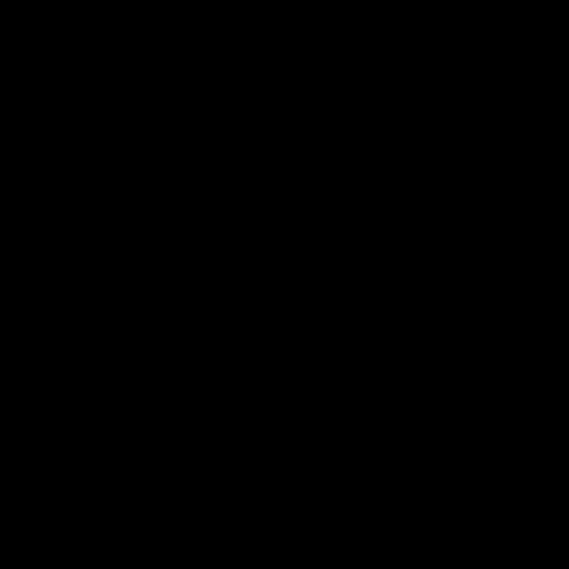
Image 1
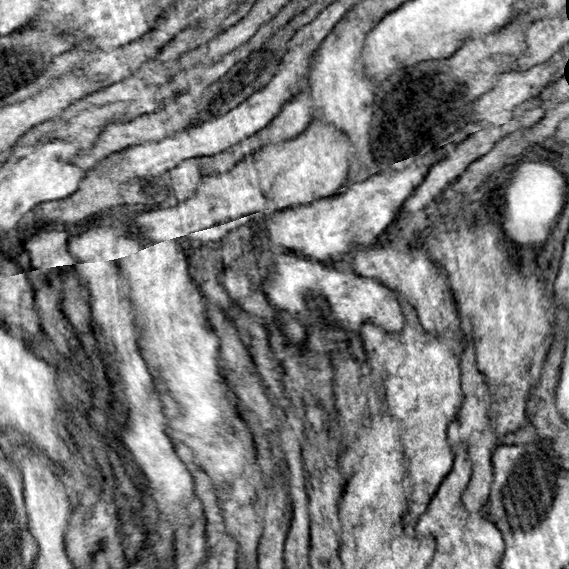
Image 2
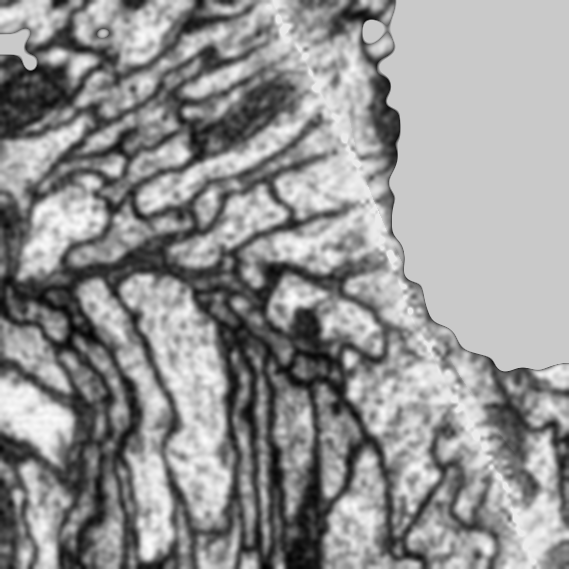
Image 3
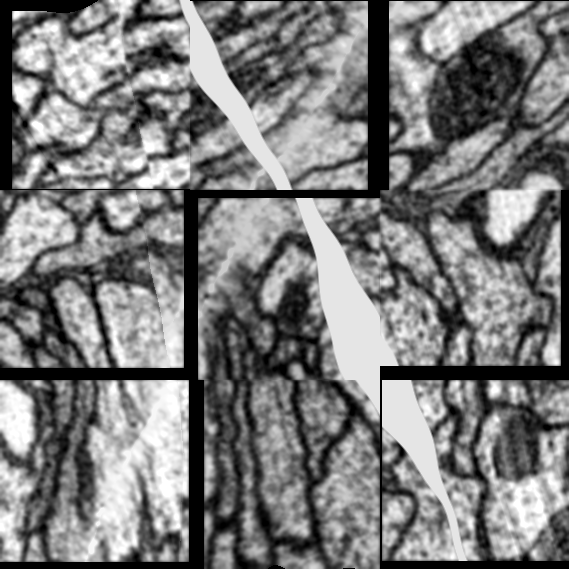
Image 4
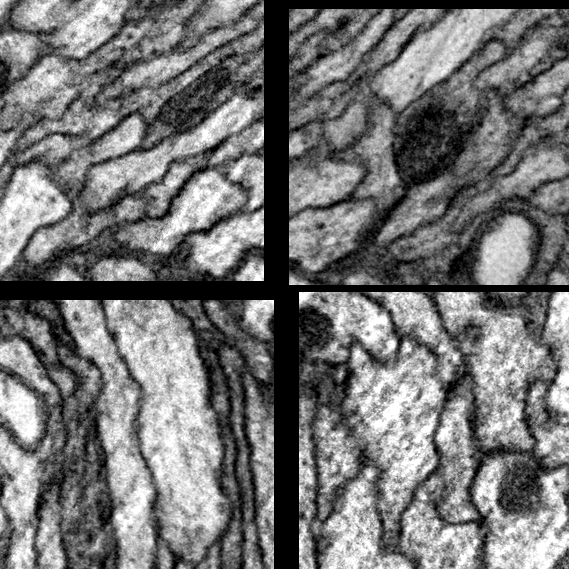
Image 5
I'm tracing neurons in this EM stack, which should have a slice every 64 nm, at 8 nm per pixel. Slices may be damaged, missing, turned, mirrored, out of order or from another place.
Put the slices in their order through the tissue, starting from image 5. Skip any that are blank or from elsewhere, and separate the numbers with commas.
5, 4, 3, 2

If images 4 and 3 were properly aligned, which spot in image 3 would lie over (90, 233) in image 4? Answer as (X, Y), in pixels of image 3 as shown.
(115, 226)

